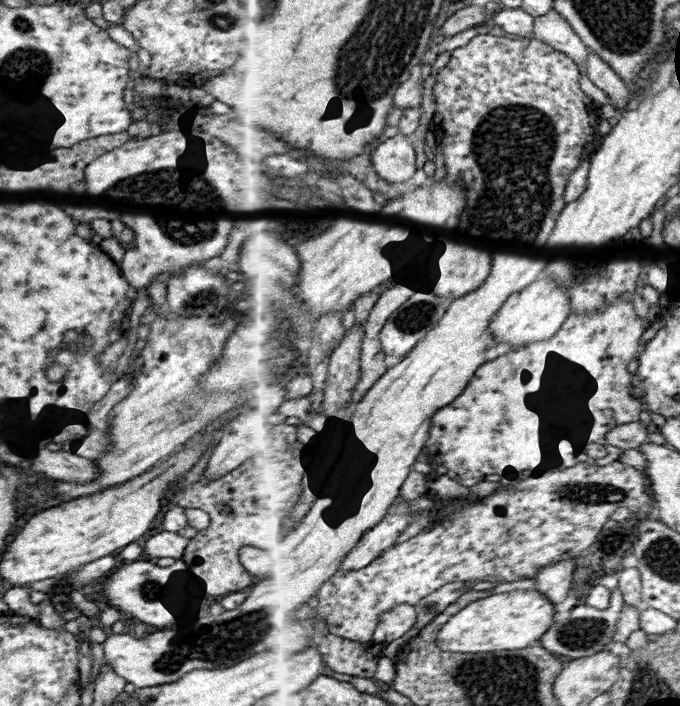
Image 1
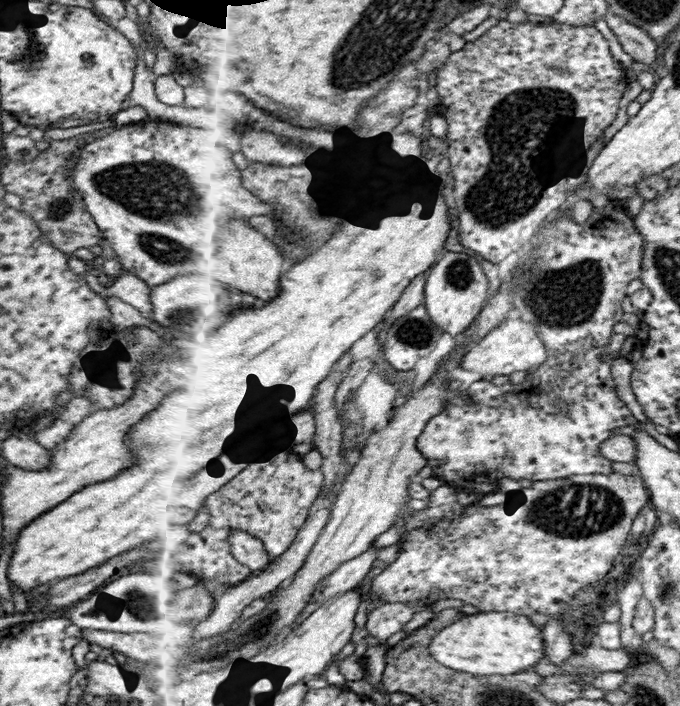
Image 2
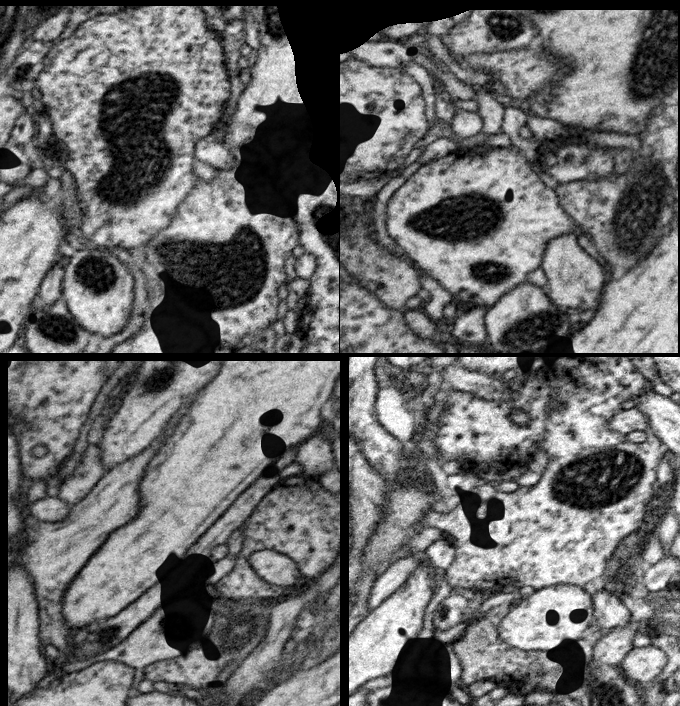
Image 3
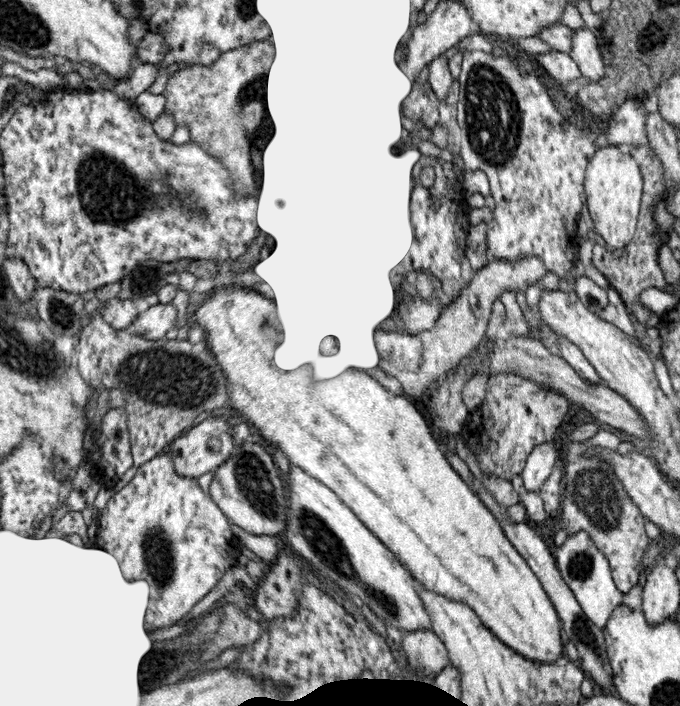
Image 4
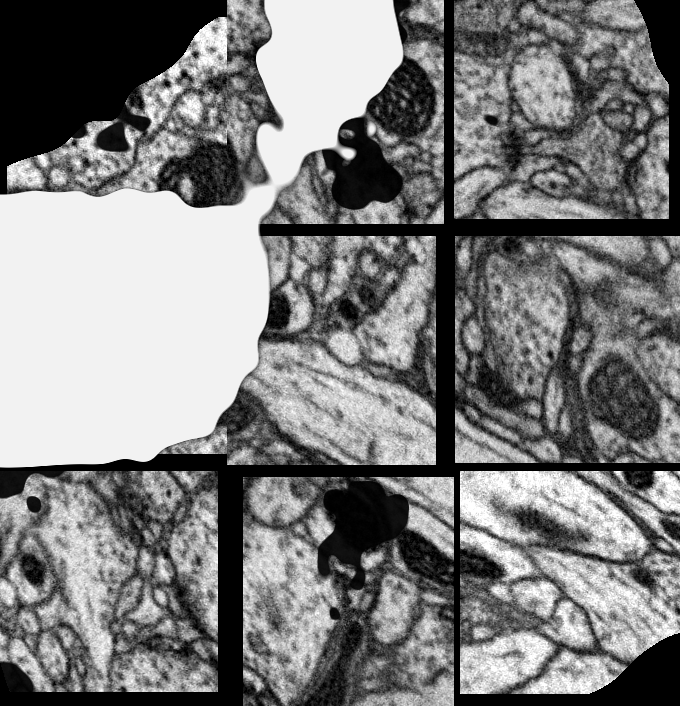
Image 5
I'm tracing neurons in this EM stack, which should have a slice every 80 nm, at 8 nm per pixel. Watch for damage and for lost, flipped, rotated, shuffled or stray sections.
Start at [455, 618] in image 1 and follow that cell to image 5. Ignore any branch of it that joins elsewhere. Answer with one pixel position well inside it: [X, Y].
[544, 90]

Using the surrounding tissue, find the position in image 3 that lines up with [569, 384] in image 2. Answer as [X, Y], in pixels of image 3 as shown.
[588, 362]

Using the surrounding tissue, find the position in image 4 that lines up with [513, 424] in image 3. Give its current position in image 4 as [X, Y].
[430, 186]

